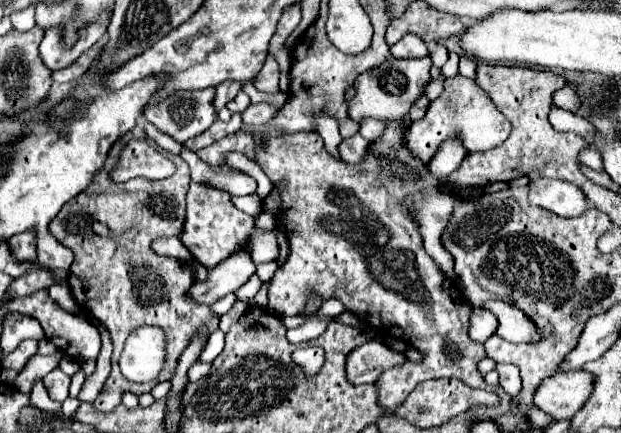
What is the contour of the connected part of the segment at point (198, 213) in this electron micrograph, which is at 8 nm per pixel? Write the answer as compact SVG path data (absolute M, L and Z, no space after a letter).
M190 183L186 195L186 217L184 231L180 235L182 243L192 251L192 255L206 267L218 265L226 255L234 251L250 251L250 257L256 265L276 261L280 255L278 239L274 231L262 231L256 227L256 219L238 211L232 203L232 195L224 189L210 187L206 183Z

